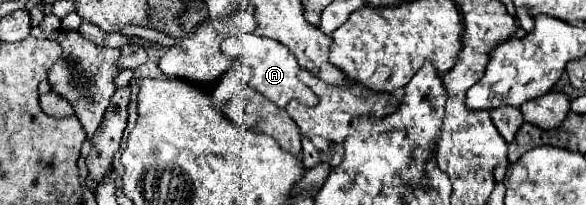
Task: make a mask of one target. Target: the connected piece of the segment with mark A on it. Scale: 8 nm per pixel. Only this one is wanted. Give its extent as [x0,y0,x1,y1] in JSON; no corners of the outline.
[221,33,319,109]

